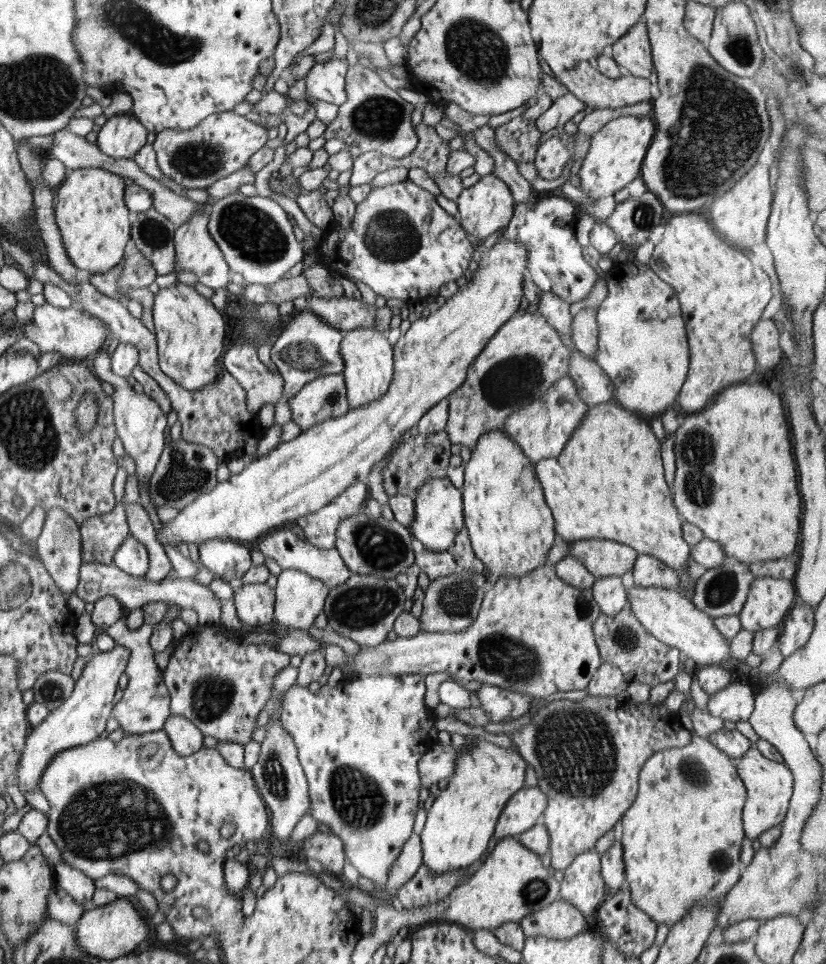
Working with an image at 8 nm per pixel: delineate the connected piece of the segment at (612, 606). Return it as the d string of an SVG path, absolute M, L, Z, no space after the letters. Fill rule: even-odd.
M621 576L597 579L593 584L592 591L601 613L606 616L614 616L614 614L621 612L629 600Z

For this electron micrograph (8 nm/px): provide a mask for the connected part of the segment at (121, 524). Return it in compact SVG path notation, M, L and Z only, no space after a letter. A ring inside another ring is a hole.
M136 474L127 476L124 489L119 505L110 512L95 514L81 522L83 563L112 564L115 552L130 534L127 506L140 502L140 486Z

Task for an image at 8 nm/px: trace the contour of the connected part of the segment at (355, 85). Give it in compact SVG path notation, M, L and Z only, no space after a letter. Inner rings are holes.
M359 63L347 68L345 91L346 102L339 106L336 118L328 124L323 135L326 140L339 139L344 141L347 149L356 145L361 154L380 152L393 159L402 159L414 152L419 141L410 116L416 106L389 88L376 71Z

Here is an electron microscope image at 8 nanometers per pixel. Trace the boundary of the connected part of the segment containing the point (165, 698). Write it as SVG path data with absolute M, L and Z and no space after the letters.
M124 618L114 623L106 630L106 634L116 642L118 646L124 646L129 650L129 663L124 673L128 676L128 684L124 694L113 706L111 716L118 720L119 727L126 734L144 734L163 730L166 719L171 715L171 698L167 687L162 680L163 672L154 661L154 650L149 644L149 636L154 631L154 625L142 624L135 631L130 631Z

